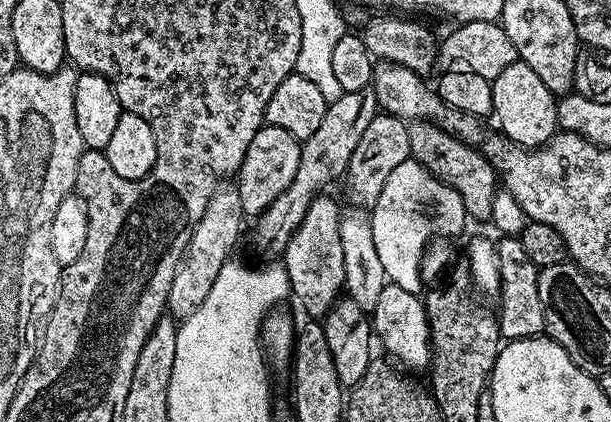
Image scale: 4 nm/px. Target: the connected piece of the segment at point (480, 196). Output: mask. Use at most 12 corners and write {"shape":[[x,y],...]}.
{"shape":[[431,121],[409,124],[411,160],[487,222],[493,165]]}

